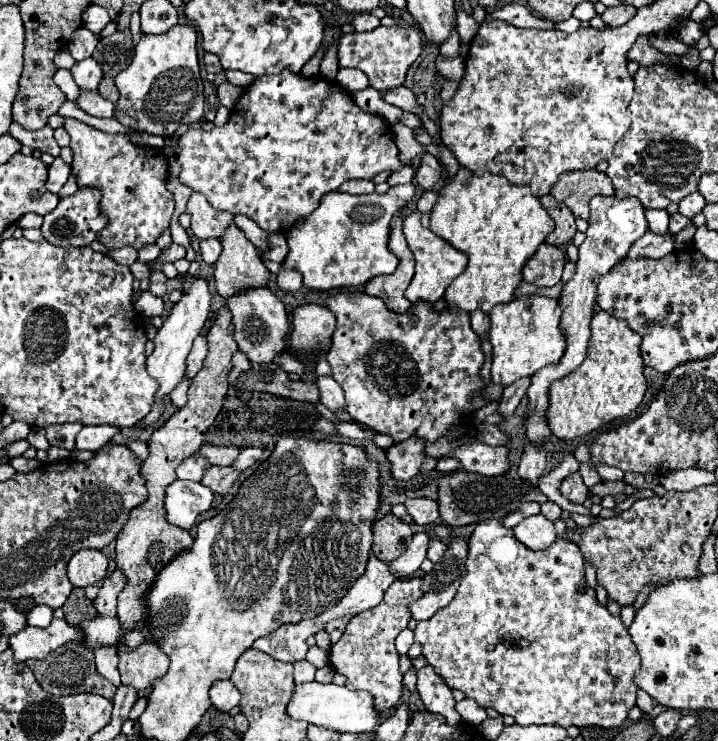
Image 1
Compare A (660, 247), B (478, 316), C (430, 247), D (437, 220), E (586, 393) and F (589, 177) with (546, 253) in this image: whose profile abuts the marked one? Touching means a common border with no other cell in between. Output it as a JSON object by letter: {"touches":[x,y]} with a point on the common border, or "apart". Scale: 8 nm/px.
{"A":"apart","B":"apart","C":"apart","D":{"touches":[529,258]},"E":"apart","F":"apart"}

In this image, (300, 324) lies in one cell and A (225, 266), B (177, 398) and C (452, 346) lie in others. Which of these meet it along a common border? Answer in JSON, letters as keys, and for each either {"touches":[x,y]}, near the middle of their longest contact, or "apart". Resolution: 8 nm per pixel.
{"A":"apart","B":"apart","C":{"touches":[331,337]}}

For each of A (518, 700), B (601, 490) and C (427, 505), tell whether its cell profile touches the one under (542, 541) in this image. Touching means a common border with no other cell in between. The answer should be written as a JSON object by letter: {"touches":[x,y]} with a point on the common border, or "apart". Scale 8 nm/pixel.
{"A":{"touches":[528,547]},"B":"apart","C":"apart"}

